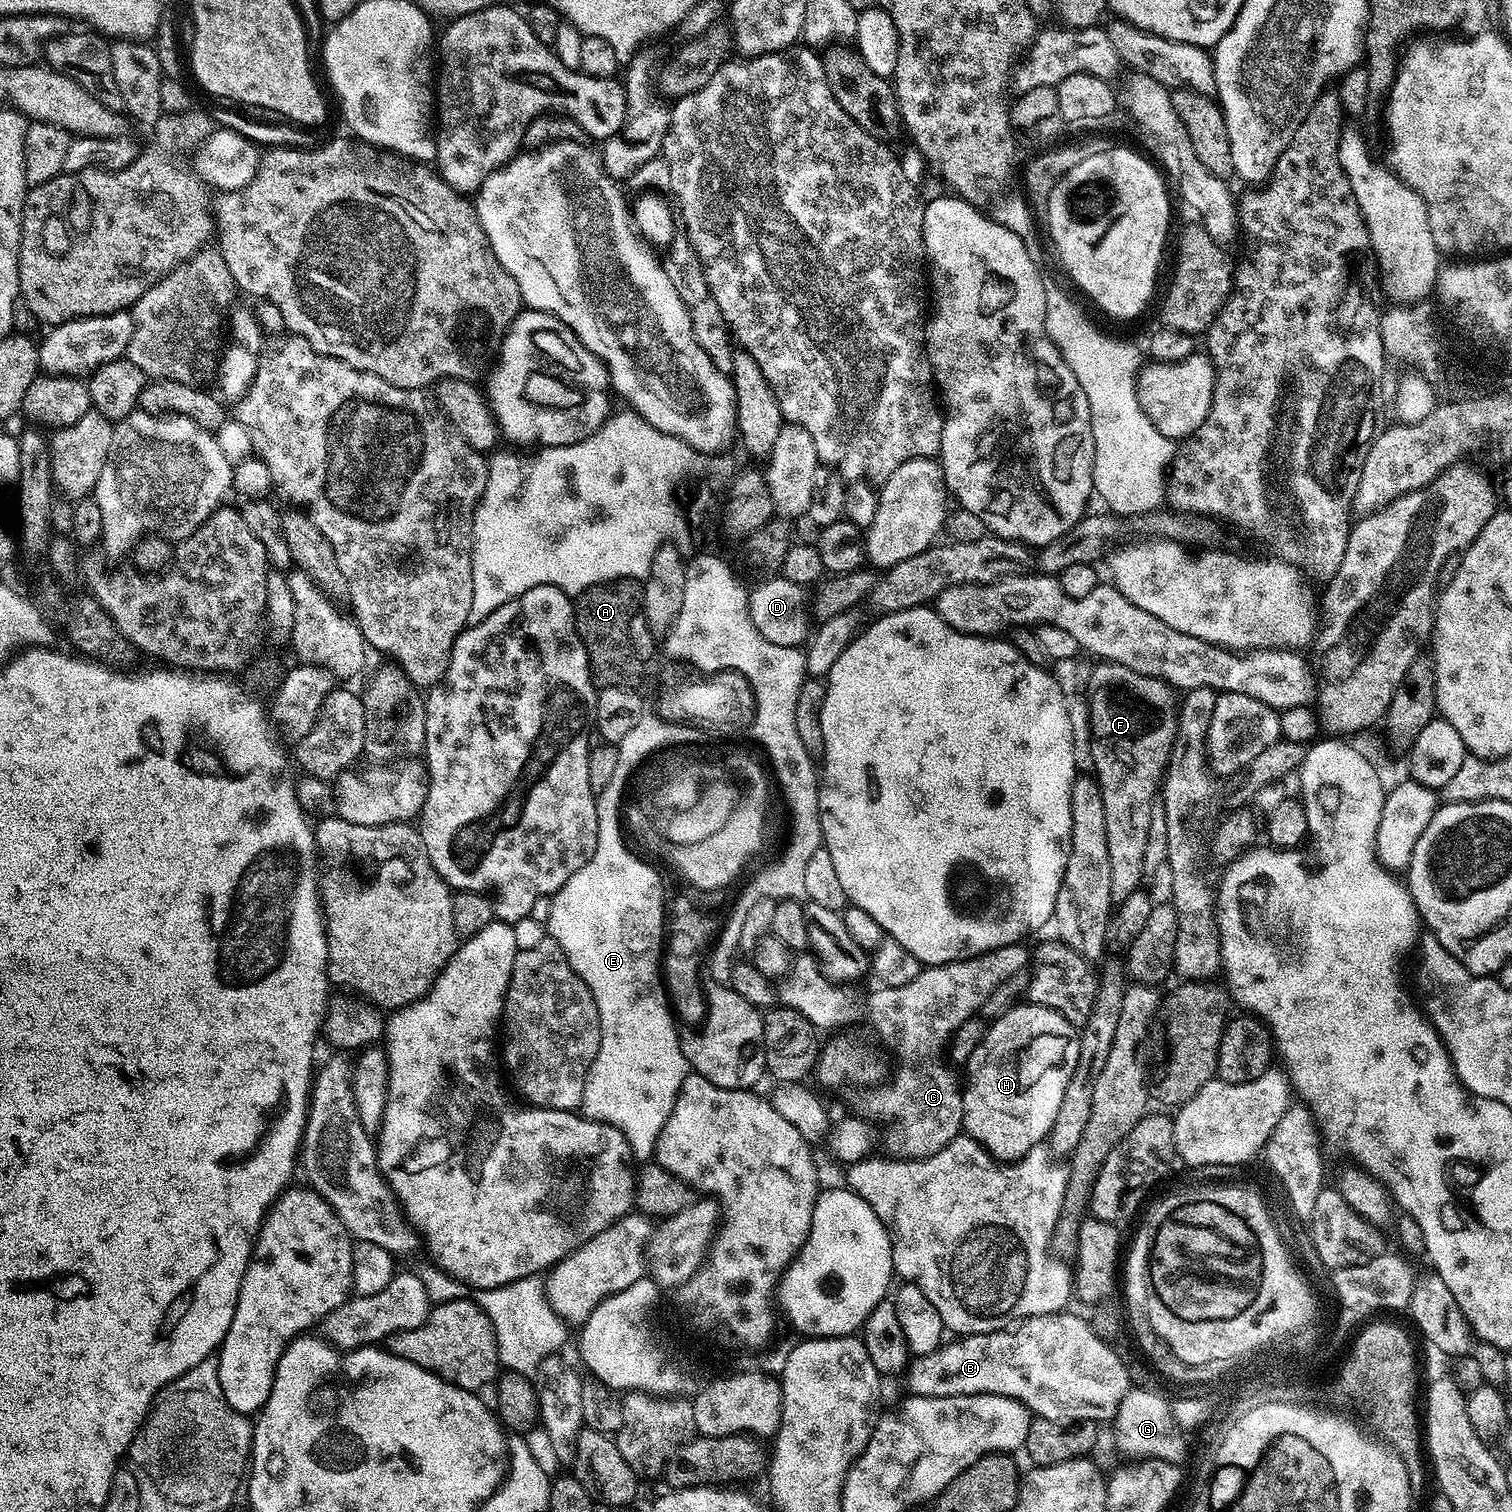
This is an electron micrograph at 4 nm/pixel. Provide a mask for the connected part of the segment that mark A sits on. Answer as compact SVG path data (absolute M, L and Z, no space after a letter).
M608 580L604 584L590 586L575 597L576 633L580 635L580 641L588 655L588 668L592 672L592 682L597 689L622 687L636 690L640 688L640 679L644 676L645 665L638 658L630 642L630 622L641 611L643 598L644 589L641 581L638 580Z

